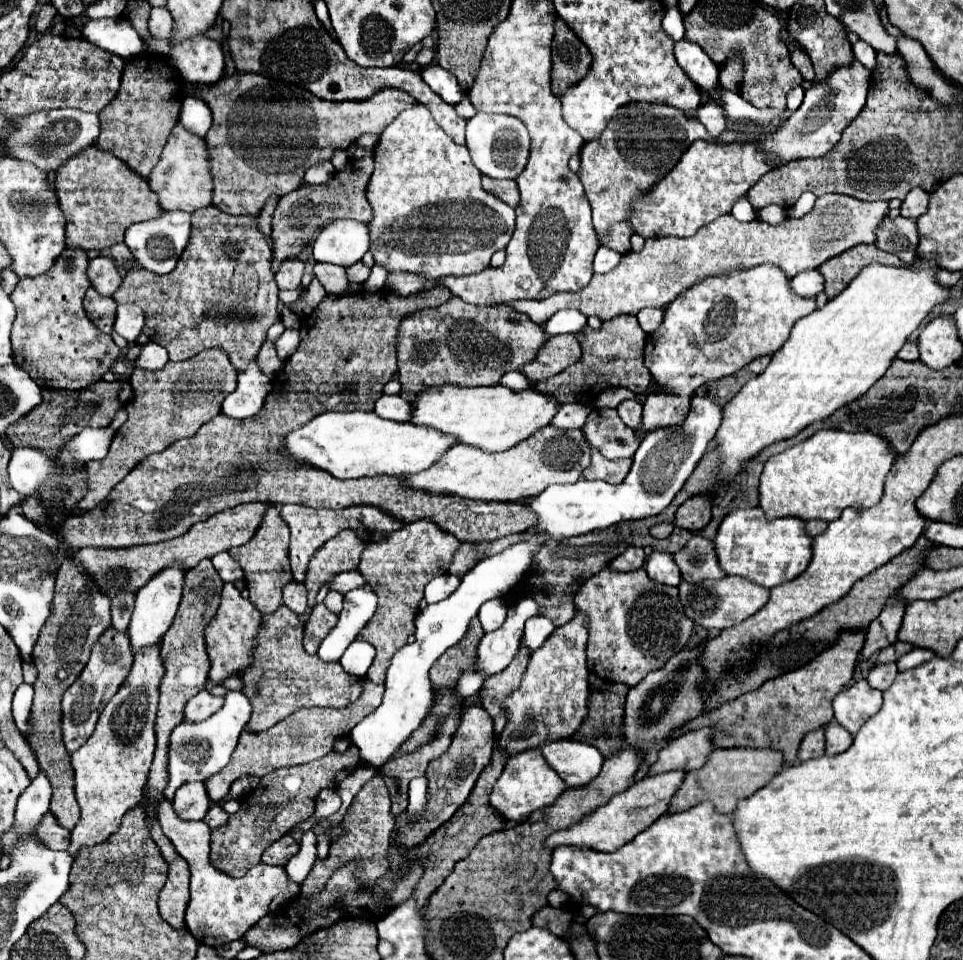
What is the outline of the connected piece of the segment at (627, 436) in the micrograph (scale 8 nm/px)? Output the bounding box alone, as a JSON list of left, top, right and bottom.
[583,408,639,460]

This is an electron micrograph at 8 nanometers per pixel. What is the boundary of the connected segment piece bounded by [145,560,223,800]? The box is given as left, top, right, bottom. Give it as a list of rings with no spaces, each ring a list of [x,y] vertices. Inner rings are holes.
[[[201,560],[195,568],[191,568],[185,576],[185,588],[183,588],[183,600],[179,604],[179,612],[175,614],[175,620],[167,634],[161,640],[161,656],[165,660],[165,678],[161,684],[161,698],[159,698],[159,716],[157,716],[157,748],[155,748],[155,758],[153,766],[147,778],[147,790],[145,796],[153,798],[161,796],[165,790],[167,782],[167,746],[169,746],[169,736],[171,728],[183,720],[183,710],[189,698],[193,698],[197,692],[205,688],[207,682],[207,650],[205,650],[205,640],[203,640],[203,628],[205,624],[215,616],[219,600],[221,600],[221,590],[223,590],[223,580],[219,578],[217,570],[213,568],[211,560]]]

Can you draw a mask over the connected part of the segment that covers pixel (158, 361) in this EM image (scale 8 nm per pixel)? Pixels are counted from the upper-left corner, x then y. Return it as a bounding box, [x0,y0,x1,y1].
[135,342,169,372]

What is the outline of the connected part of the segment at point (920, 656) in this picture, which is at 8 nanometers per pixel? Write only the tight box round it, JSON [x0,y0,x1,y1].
[897,648,933,672]

